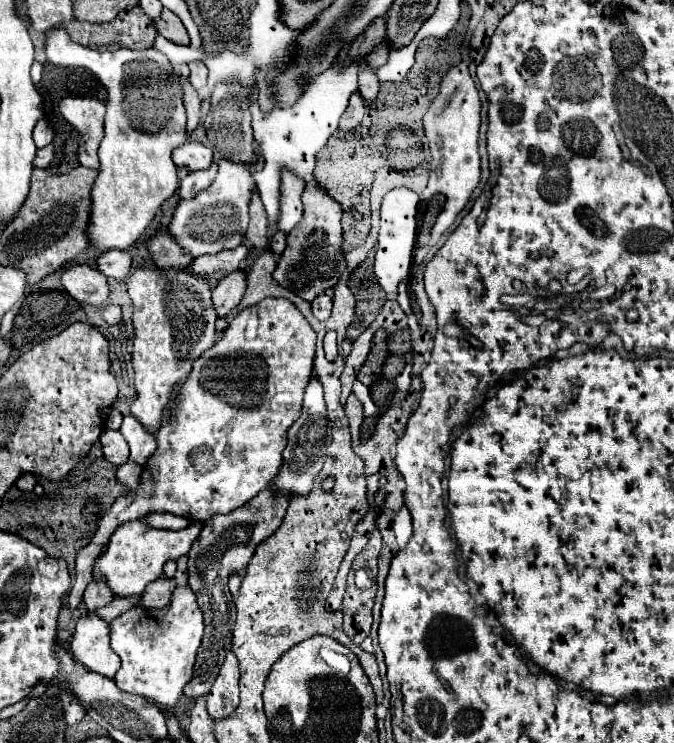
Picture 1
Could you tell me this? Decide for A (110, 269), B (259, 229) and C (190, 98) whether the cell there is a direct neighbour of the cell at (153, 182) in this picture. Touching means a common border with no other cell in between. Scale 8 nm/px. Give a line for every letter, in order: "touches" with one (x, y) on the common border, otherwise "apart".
A: touches (113, 249)
B: apart
C: touches (183, 106)

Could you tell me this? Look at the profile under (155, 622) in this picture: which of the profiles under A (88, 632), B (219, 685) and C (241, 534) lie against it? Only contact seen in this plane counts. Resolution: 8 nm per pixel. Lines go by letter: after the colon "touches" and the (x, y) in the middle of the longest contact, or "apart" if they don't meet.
A: touches (113, 650)
B: apart
C: touches (201, 639)

